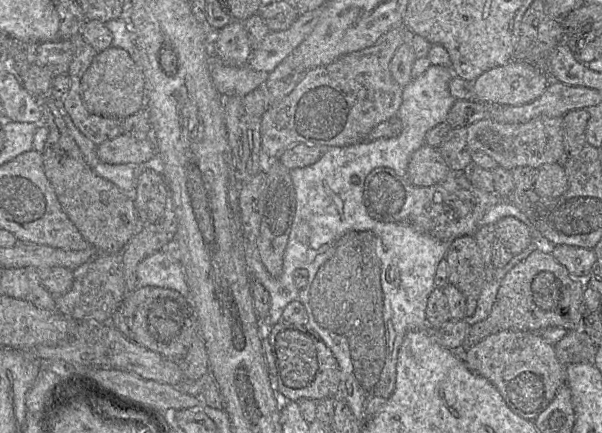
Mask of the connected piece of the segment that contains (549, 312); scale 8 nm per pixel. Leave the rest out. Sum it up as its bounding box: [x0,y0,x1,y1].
[454,252,585,356]

